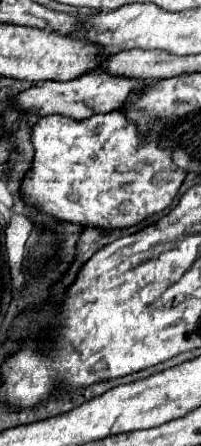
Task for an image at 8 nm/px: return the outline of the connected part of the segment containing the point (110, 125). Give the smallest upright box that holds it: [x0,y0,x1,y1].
[21,111,185,231]

